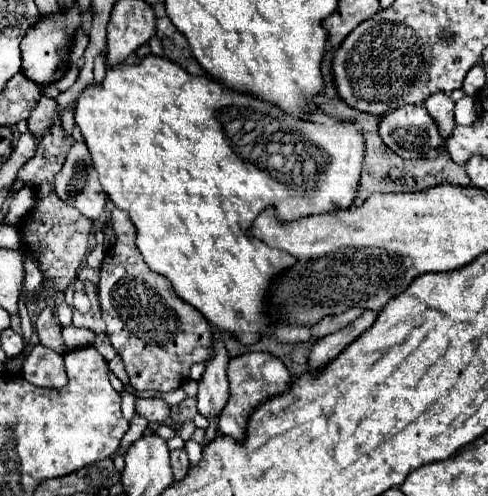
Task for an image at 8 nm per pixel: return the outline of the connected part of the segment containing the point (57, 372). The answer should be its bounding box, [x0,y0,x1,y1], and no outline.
[22,345,68,389]

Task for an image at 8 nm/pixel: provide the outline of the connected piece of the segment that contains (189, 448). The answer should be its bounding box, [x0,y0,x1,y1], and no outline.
[185,439,202,466]

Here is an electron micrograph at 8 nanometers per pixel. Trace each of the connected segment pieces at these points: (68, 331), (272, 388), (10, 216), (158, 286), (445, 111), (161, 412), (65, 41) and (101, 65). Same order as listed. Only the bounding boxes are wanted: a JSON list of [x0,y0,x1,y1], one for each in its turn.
[[62,325,96,349],[218,351,292,441],[4,187,34,225],[98,209,212,391],[424,91,454,137],[136,397,170,423],[20,1,92,85],[94,53,108,83]]

